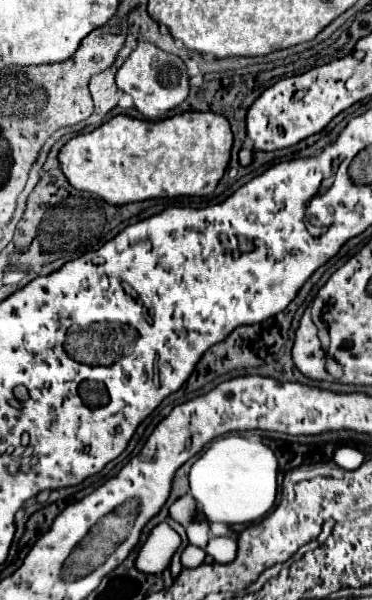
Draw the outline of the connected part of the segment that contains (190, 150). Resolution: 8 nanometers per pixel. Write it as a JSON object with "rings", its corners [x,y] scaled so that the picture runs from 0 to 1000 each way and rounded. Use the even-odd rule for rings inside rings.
{"rings":[[[508,185],[449,195],[438,202],[390,202],[341,192],[315,192],[282,202],[255,218],[185,232],[159,252],[159,275],[191,312],[255,322],[293,342],[336,342],[390,332],[481,328],[481,325],[540,328],[573,322],[589,298],[599,295],[616,275],[621,242],[626,242],[626,222],[616,202],[583,188]]]}

